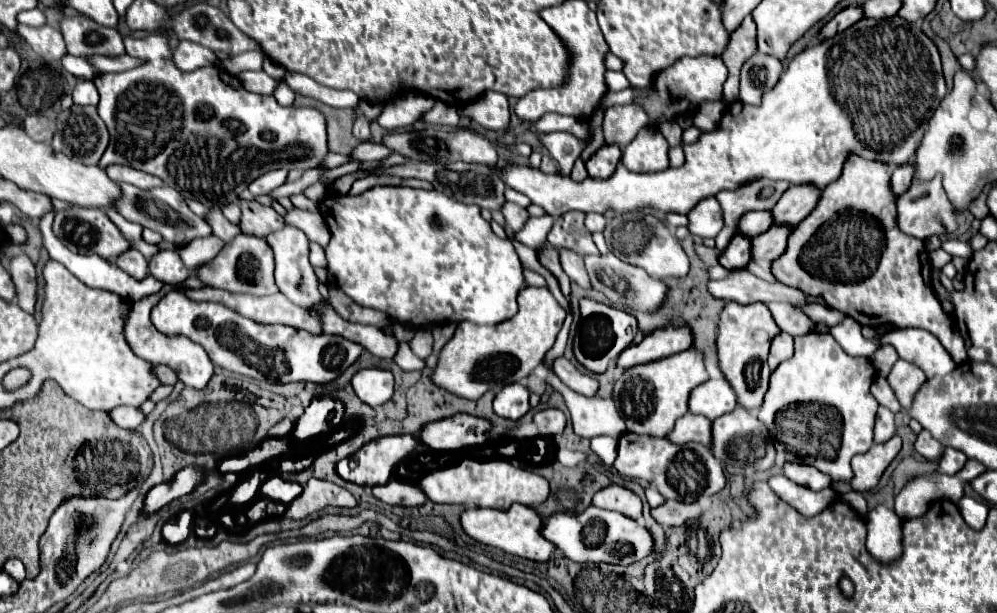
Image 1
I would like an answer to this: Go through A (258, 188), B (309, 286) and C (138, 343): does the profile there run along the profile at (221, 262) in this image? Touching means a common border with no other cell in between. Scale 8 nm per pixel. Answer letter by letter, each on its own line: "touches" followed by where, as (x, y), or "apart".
A: apart
B: touches (274, 263)
C: touches (200, 280)

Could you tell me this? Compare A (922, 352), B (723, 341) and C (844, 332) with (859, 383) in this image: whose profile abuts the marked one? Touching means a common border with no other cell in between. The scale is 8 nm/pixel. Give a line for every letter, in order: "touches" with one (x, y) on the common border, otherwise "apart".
A: apart
B: touches (765, 393)
C: touches (844, 348)

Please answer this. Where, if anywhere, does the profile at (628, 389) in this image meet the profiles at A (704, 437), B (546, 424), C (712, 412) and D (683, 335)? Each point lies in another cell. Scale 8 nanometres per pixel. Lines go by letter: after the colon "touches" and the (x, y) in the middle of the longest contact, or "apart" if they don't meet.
A: touches (674, 423)
B: apart
C: touches (691, 391)
D: touches (657, 358)

